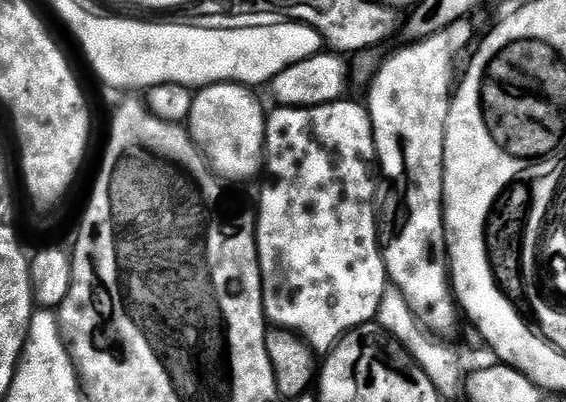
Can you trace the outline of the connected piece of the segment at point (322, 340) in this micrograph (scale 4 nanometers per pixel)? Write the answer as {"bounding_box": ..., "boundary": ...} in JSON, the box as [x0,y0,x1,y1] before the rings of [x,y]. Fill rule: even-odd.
{"bounding_box":[256,98,390,354],"boundary":[[[341,98],[335,100],[333,104],[323,104],[322,106],[314,106],[313,108],[285,108],[283,106],[276,106],[267,113],[266,123],[264,125],[264,167],[263,180],[264,185],[260,188],[260,212],[256,216],[256,249],[258,250],[258,258],[260,259],[260,277],[262,278],[262,294],[264,295],[264,314],[265,317],[273,325],[277,327],[289,328],[297,335],[303,337],[304,341],[308,343],[309,348],[316,354],[327,354],[332,351],[332,347],[336,345],[336,341],[341,336],[345,336],[350,330],[354,330],[363,324],[370,324],[376,320],[378,314],[378,306],[382,300],[382,294],[390,287],[388,279],[388,271],[384,265],[384,254],[382,251],[382,240],[378,235],[378,208],[377,205],[372,205],[376,200],[376,184],[372,181],[372,168],[374,172],[374,165],[377,163],[376,159],[376,143],[374,142],[374,134],[372,133],[372,120],[368,117],[368,109],[363,103],[351,104],[348,98]]]}

